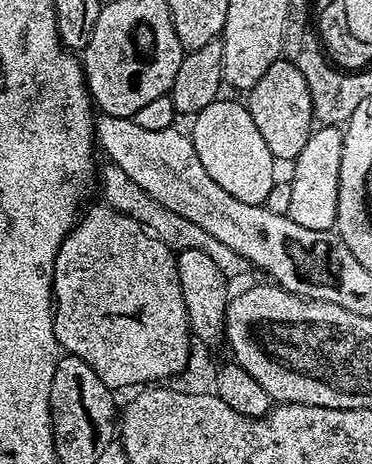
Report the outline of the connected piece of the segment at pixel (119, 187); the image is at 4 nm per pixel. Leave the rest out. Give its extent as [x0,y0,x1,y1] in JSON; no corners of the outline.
[97,163,249,279]

